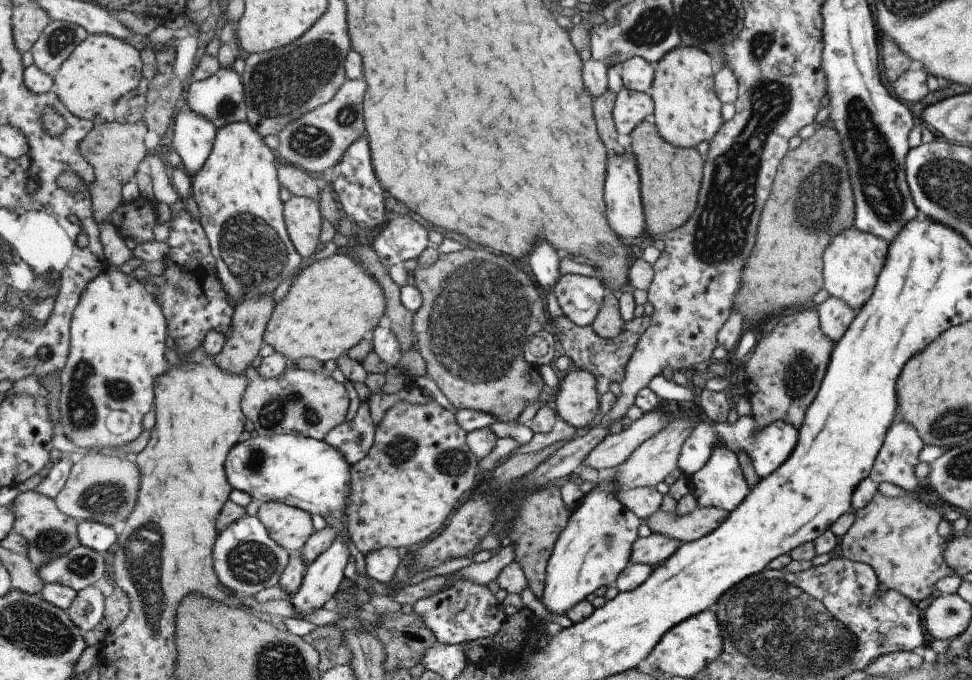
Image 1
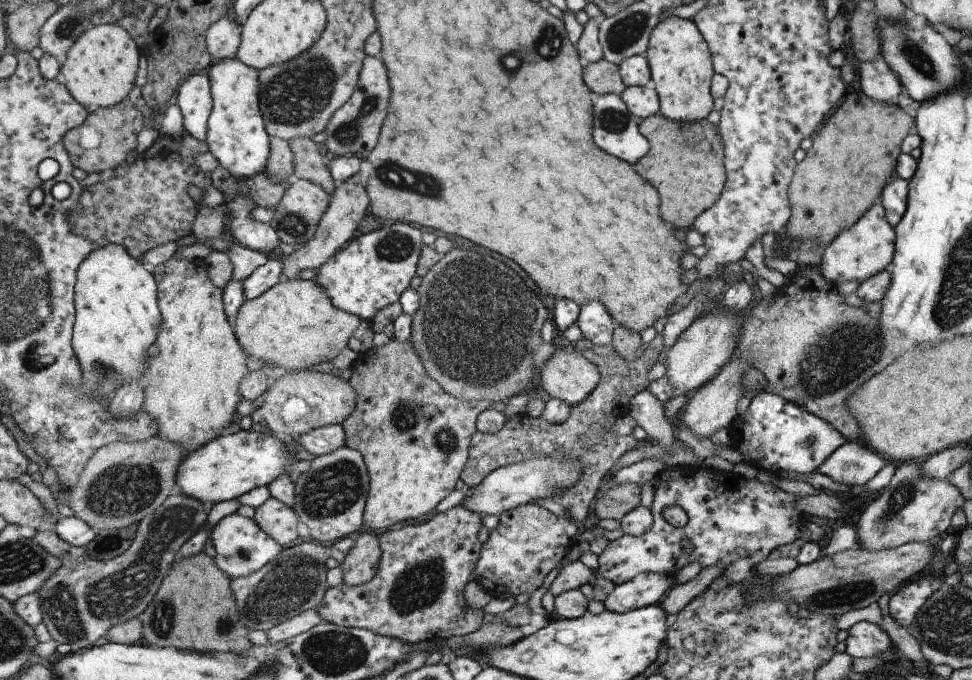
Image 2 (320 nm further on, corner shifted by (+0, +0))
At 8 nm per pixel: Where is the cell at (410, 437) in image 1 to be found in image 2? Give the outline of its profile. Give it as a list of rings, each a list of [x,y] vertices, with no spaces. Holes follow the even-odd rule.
[[[393,336],[387,345],[366,347],[366,352],[359,353],[354,360],[353,374],[348,380],[357,392],[357,406],[348,421],[340,426],[345,432],[346,446],[363,456],[369,470],[363,530],[381,534],[436,512],[439,502],[455,490],[470,460],[478,418],[491,406],[491,401],[467,402],[447,394],[441,384],[429,375],[410,340],[401,342]]]

